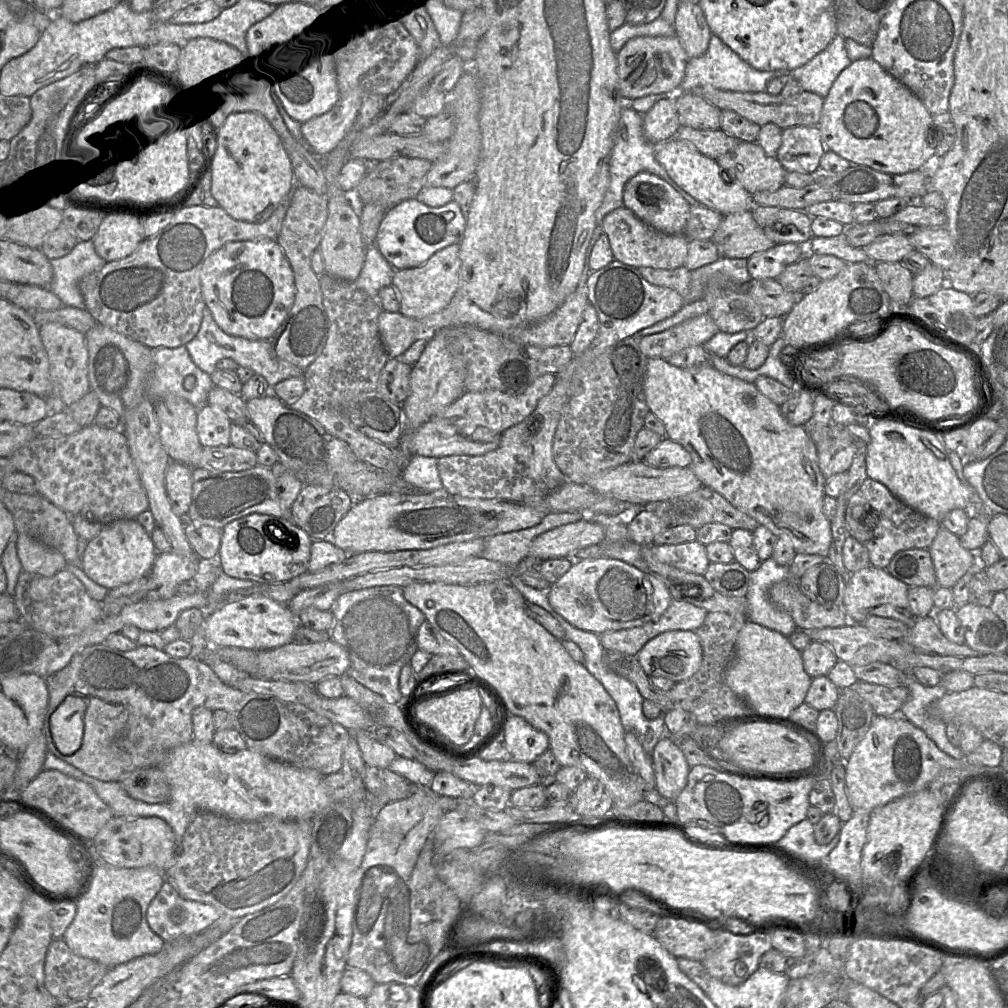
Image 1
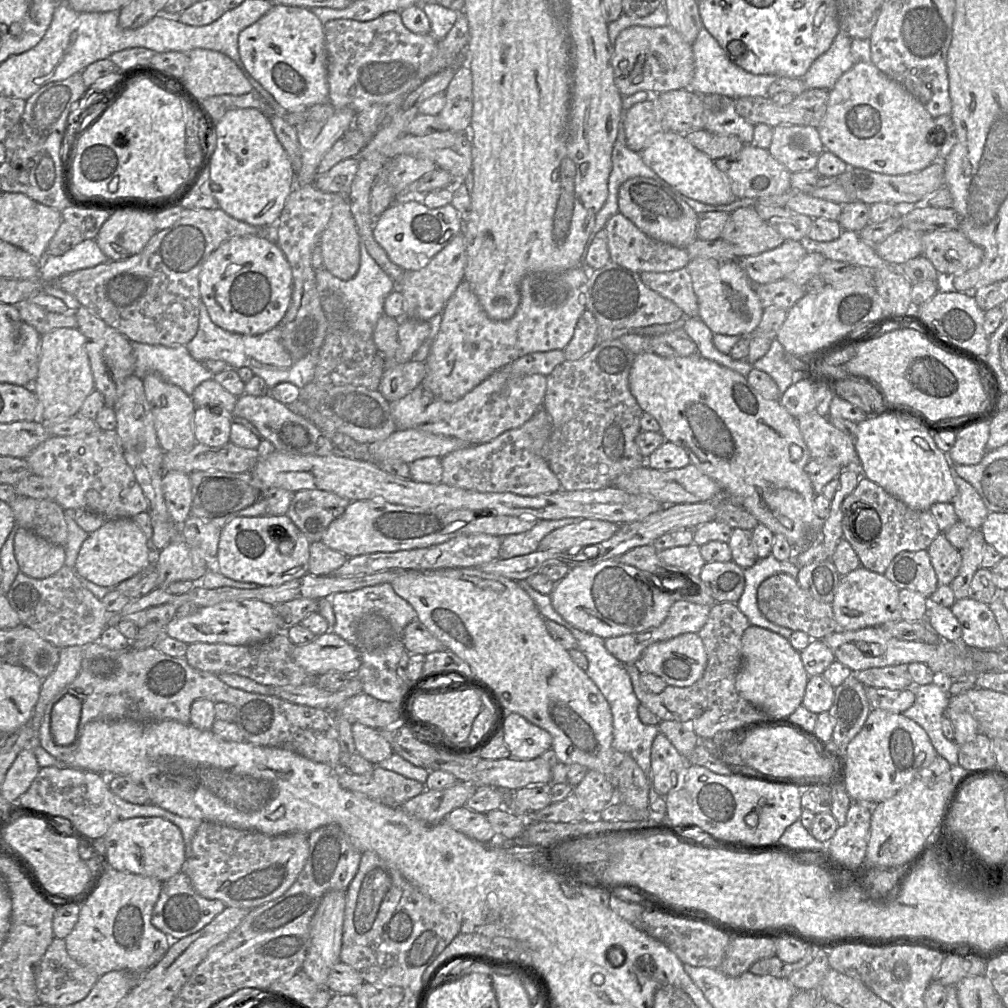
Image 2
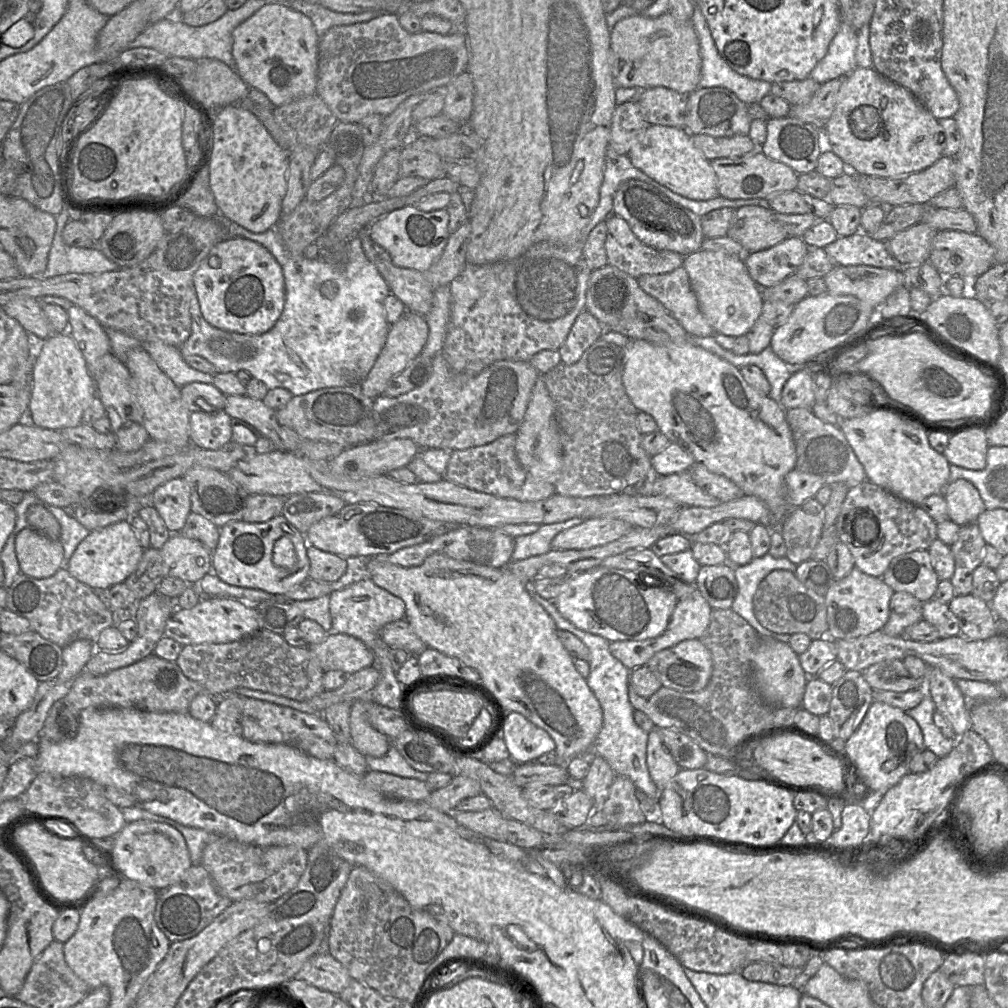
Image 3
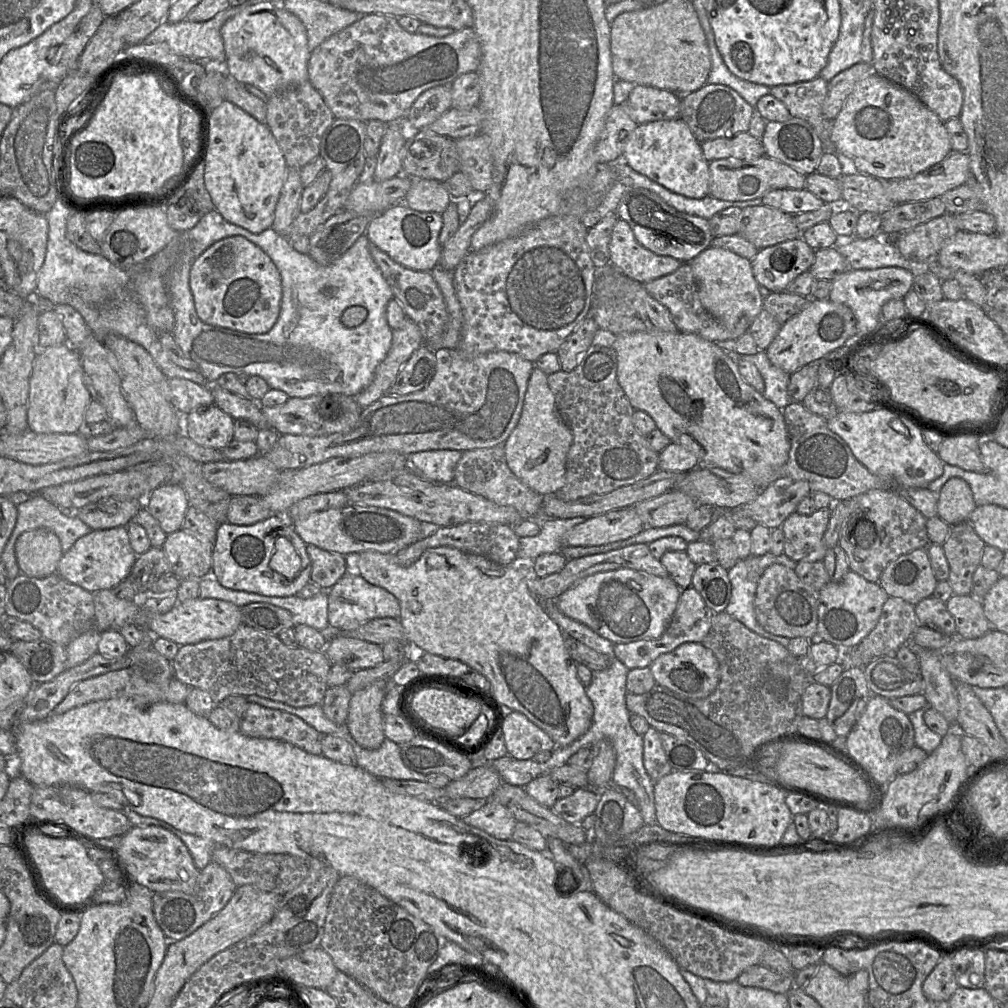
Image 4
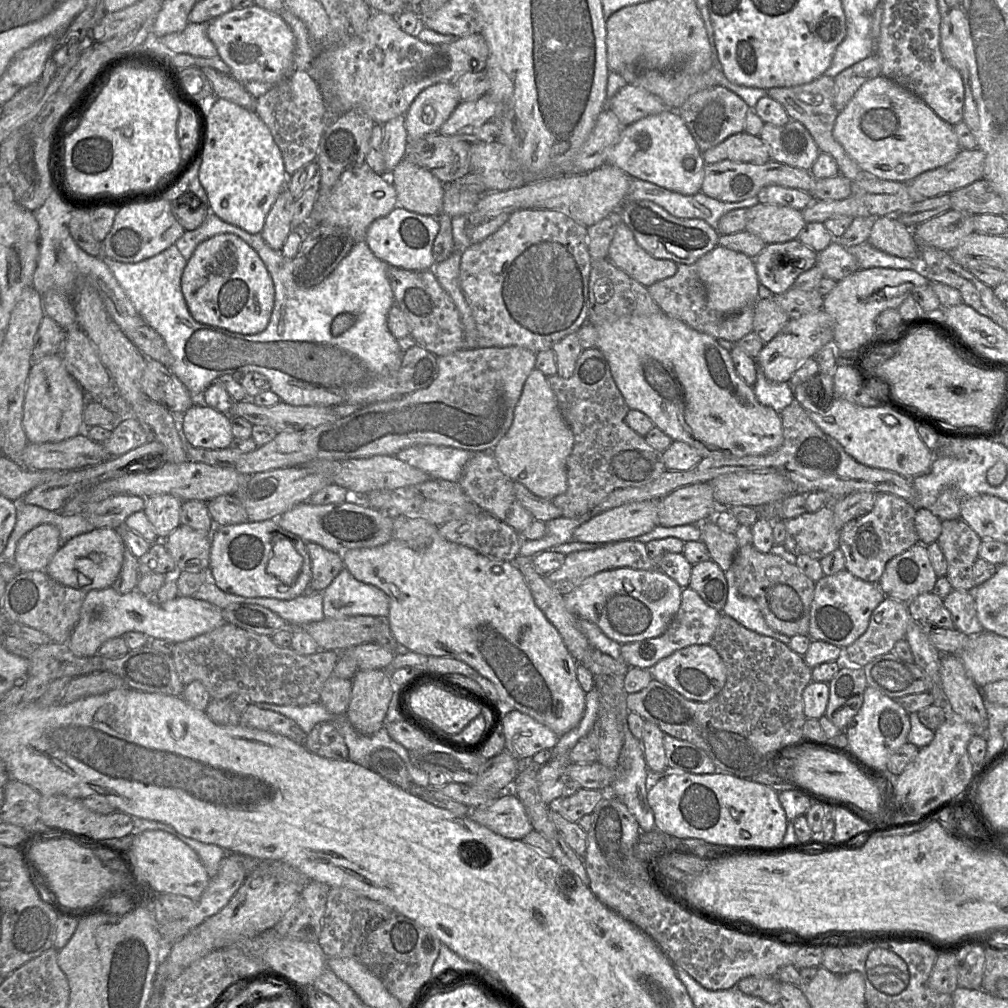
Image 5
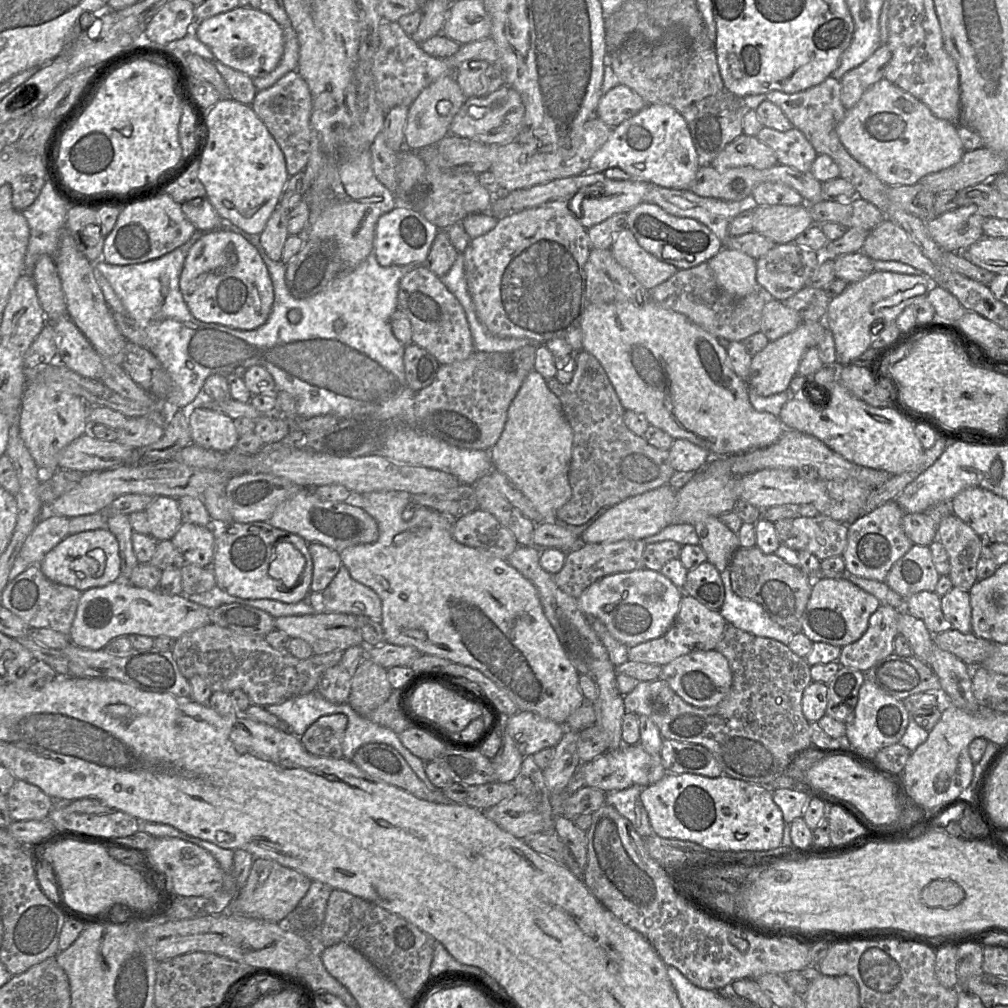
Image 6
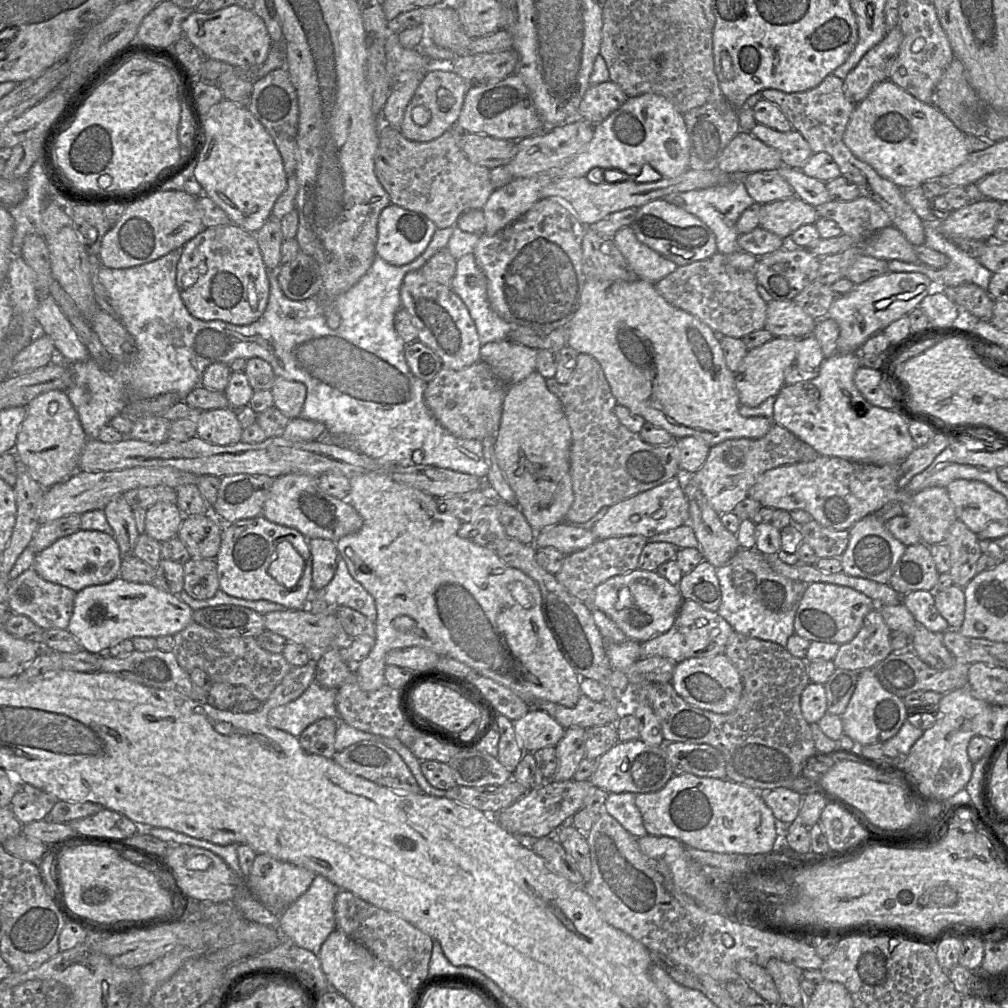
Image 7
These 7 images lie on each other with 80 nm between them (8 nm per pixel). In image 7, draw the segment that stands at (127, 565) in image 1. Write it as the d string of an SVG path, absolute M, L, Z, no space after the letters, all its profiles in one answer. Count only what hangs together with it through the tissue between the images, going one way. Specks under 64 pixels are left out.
M79 529L37 553L32 568L42 579L78 592L85 587L107 584L116 579L120 566L120 551L113 536L96 530Z

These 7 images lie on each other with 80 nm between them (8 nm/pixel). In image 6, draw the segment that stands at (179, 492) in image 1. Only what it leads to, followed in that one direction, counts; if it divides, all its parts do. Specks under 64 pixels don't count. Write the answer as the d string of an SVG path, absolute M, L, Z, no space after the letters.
M159 496L145 509L149 535L157 542L171 540L182 524L177 499Z

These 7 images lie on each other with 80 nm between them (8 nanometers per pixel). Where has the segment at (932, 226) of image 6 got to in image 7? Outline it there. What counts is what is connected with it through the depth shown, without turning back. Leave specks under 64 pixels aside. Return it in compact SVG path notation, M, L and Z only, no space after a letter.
M983 199L952 211L938 223L939 231L948 239L973 239L993 241L999 221L1001 202Z

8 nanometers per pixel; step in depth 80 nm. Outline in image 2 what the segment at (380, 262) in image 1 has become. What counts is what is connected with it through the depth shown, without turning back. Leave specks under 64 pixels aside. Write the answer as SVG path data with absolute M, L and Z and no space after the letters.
M361 241L360 265L357 274L352 279L341 280L322 267L315 270L315 280L320 294L320 304L322 294L338 294L345 305L349 326L355 331L369 336L373 336L375 326L384 314L383 304L386 296L396 289L396 284L369 255Z

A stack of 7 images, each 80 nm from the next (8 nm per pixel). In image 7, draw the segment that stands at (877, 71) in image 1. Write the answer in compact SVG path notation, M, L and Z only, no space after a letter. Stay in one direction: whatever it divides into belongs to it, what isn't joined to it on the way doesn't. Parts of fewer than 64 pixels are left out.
M892 81L877 84L868 96L856 105L844 133L844 143L859 160L872 166L881 176L902 190L921 186L949 174L961 166L971 153L966 134L932 104L926 104Z

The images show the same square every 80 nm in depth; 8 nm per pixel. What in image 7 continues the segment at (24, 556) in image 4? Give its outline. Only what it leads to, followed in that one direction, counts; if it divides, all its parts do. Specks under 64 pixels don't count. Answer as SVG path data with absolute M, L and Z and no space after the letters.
M81 515L63 516L39 525L31 539L29 547L35 554L41 552L59 538L71 535L80 529Z

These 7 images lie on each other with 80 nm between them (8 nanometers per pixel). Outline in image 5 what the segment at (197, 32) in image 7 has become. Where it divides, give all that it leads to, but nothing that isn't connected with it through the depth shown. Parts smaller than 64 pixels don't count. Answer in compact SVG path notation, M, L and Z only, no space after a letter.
M253 4L249 7L243 9L232 9L229 12L213 19L210 22L202 22L202 23L209 23L207 34L210 40L214 43L218 51L218 57L221 58L226 65L229 66L231 69L231 75L241 83L247 83L250 81L258 81L258 82L265 82L270 84L277 84L287 78L290 74L292 74L295 70L295 63L294 63L294 52L295 52L295 36L289 27L289 25L285 22L285 20L281 17L280 14L272 13L268 10L265 10L256 4Z

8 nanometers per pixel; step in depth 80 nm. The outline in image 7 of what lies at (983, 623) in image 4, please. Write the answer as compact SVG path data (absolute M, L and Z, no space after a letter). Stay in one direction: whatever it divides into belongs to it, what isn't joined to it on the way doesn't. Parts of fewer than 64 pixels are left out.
M952 585L934 592L935 606L949 623L950 629L958 630L965 617L965 594L963 588Z

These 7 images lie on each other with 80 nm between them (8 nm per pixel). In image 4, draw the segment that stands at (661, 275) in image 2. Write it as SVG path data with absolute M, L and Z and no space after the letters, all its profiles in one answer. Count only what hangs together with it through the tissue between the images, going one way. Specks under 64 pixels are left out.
M683 263L675 272L643 284L647 292L670 312L679 331L698 335L708 341L736 340L747 332L750 321L741 318L734 328L727 328L712 317L702 306L698 287L688 263Z

